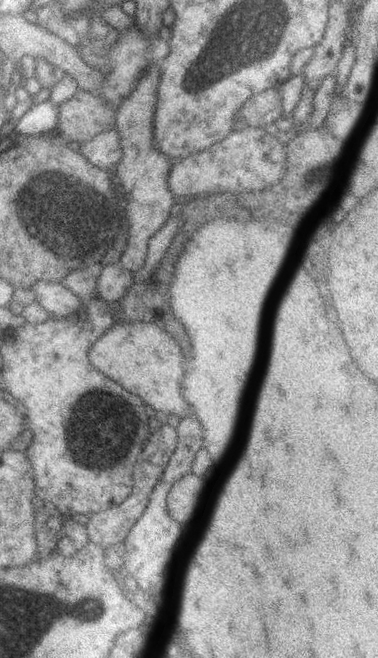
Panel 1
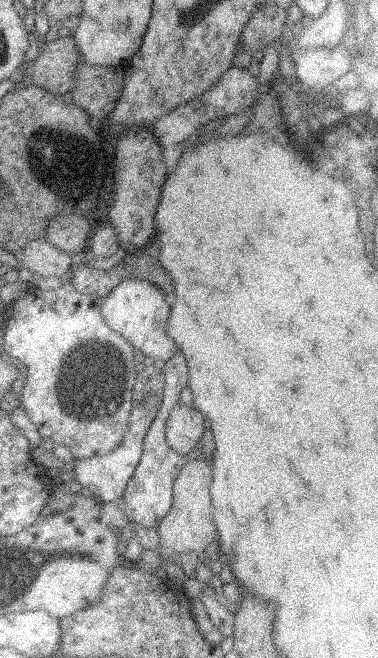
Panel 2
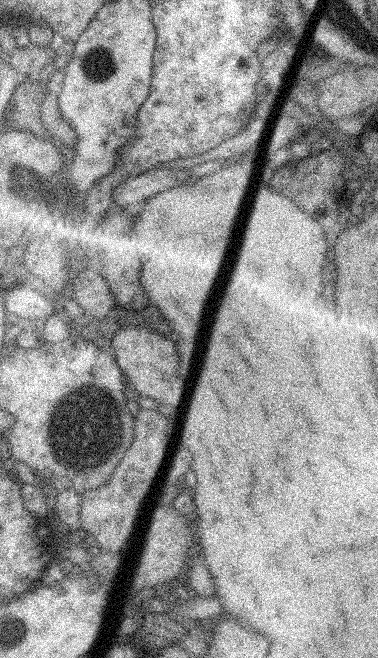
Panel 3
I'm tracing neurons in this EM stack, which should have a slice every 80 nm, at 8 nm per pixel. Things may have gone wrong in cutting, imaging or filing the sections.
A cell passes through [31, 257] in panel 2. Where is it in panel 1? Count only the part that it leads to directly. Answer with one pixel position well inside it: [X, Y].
[58, 303]

